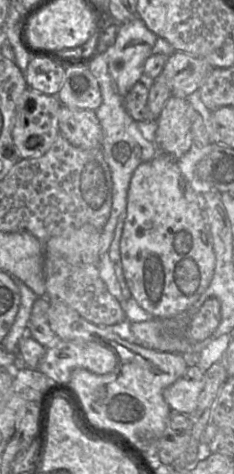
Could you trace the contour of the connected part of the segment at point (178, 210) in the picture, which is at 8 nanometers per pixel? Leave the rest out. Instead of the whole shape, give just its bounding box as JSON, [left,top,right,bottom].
[119,153,215,318]

